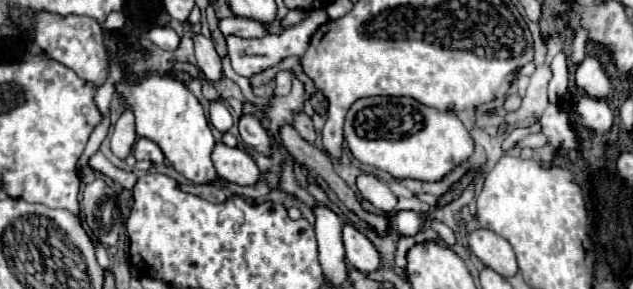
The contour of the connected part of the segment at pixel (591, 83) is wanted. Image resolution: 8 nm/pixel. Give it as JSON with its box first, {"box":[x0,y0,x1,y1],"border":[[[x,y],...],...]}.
{"box":[577,57,611,97],"border":[[[587,57],[577,69],[577,85],[591,97],[607,97],[611,93],[611,81],[601,69],[601,63],[593,57]]]}

